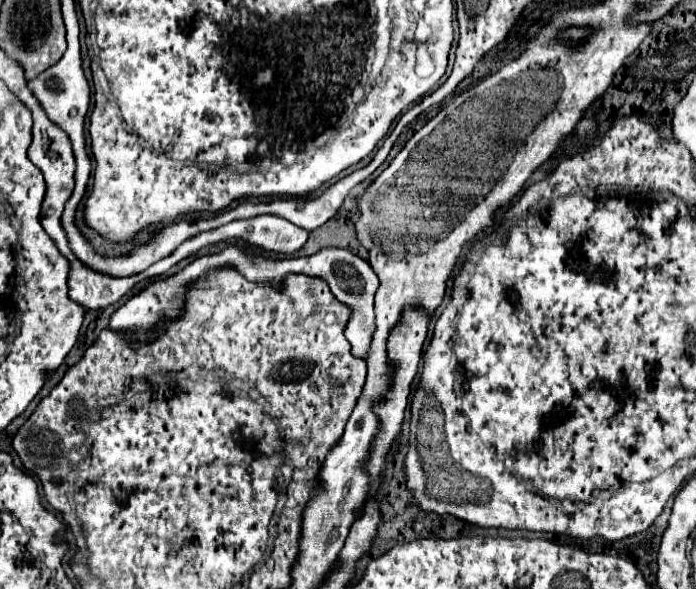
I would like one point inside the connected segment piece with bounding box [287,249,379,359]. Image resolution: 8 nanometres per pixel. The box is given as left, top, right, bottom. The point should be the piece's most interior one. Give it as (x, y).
(352, 281)

